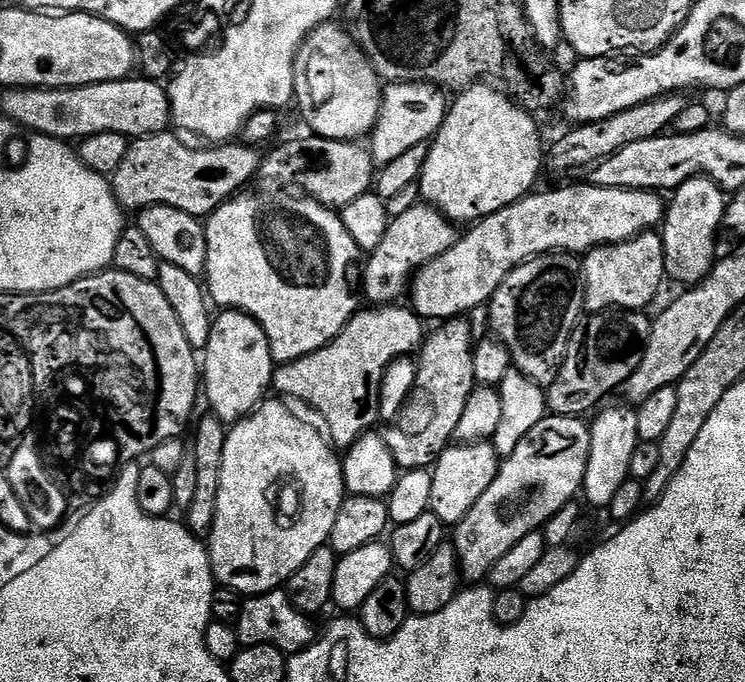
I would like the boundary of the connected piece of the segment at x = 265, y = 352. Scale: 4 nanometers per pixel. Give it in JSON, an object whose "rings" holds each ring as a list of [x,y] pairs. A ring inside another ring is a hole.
{"rings":[[[235,310],[219,315],[213,319],[208,345],[202,350],[202,392],[208,395],[211,415],[231,426],[249,416],[269,395],[274,361],[270,342],[258,321]]]}

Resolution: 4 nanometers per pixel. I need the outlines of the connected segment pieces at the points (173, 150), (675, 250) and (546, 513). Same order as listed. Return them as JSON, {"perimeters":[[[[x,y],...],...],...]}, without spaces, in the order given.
{"perimeters":[[[[171,131],[159,132],[158,134],[154,134],[153,136],[142,136],[136,139],[133,139],[131,143],[128,145],[128,149],[126,150],[126,158],[122,158],[122,166],[118,166],[118,170],[113,174],[110,178],[110,183],[112,186],[112,193],[116,195],[116,200],[120,203],[120,207],[125,210],[139,210],[142,208],[149,208],[150,206],[158,206],[161,204],[162,206],[174,206],[174,210],[182,210],[186,214],[190,214],[191,216],[195,216],[197,218],[207,218],[211,216],[212,212],[215,208],[221,208],[228,199],[237,195],[241,191],[240,188],[243,184],[248,184],[260,171],[260,165],[262,163],[262,156],[255,147],[249,146],[243,142],[220,142],[215,146],[200,146],[204,148],[191,148],[188,144],[183,144],[182,141],[179,140],[181,137],[179,135],[172,136],[173,133]]],[[[695,176],[671,193],[662,221],[664,242],[664,271],[667,279],[677,280],[680,286],[695,286],[708,277],[717,259],[716,235],[722,232],[726,193],[709,176]]],[[[545,415],[544,420],[538,422],[538,426],[534,426],[534,430],[530,430],[530,434],[522,438],[522,442],[518,442],[518,450],[514,450],[514,454],[501,463],[500,471],[496,473],[494,482],[490,482],[486,494],[482,494],[482,498],[474,502],[474,506],[464,515],[462,522],[454,528],[458,572],[463,579],[465,576],[468,582],[487,581],[490,570],[496,565],[498,558],[502,558],[502,554],[506,554],[506,550],[510,550],[514,542],[522,542],[526,534],[541,531],[549,518],[558,514],[558,510],[562,510],[562,506],[577,499],[576,496],[584,487],[592,437],[589,425],[583,424],[584,422],[575,416]]]]}

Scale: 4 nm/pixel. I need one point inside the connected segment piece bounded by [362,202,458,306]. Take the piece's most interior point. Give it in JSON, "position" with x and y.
{"position":[412,240]}

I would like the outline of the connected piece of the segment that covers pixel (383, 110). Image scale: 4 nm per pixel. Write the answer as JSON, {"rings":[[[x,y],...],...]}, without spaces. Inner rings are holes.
{"rings":[[[389,83],[380,97],[380,113],[370,133],[372,161],[378,166],[394,162],[413,146],[428,144],[442,126],[444,115],[450,107],[444,101],[445,93],[435,84],[394,84]]]}

